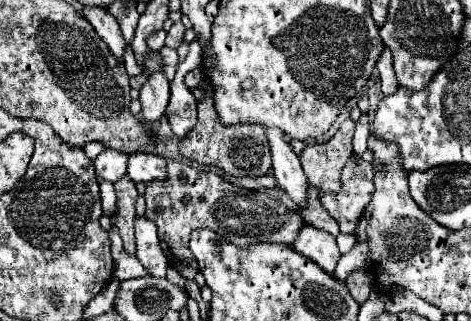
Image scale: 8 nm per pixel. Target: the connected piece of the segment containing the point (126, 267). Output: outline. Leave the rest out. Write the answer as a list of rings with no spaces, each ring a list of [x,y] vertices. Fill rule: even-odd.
[[[117,207],[115,213],[111,215],[113,227],[109,231],[109,239],[111,239],[111,253],[113,253],[113,261],[115,261],[115,277],[117,279],[131,279],[131,277],[143,277],[148,275],[147,269],[141,267],[141,263],[137,259],[131,259],[131,255],[127,255],[123,251],[121,245],[121,237],[119,237],[119,229],[115,227],[115,217],[117,217]]]

